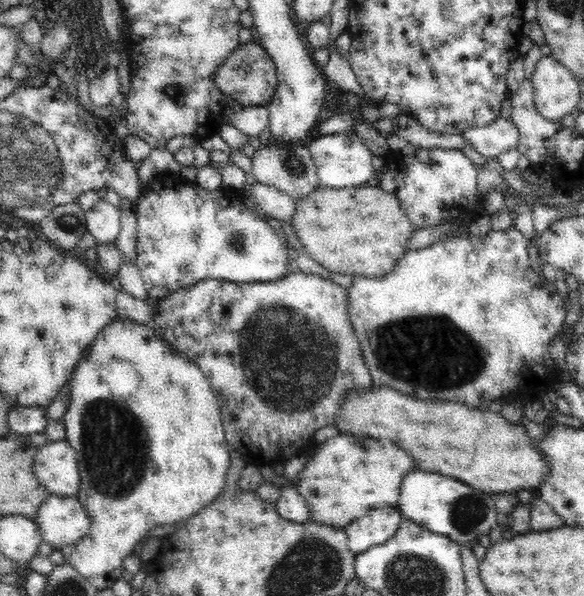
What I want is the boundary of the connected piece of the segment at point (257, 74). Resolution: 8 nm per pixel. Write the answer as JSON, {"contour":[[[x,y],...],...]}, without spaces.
{"contour":[[[257,39],[236,48],[220,65],[220,68],[216,69],[211,81],[216,83],[216,88],[225,96],[230,95],[232,99],[246,107],[268,106],[278,86],[276,65]]]}

